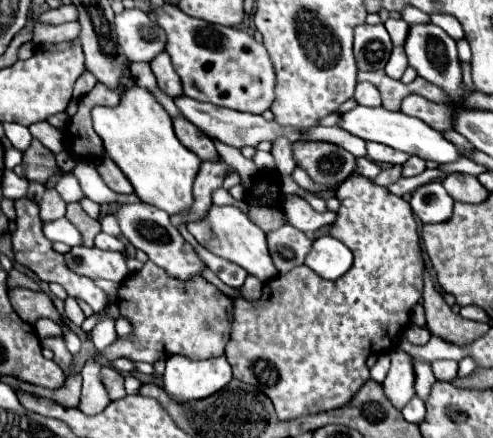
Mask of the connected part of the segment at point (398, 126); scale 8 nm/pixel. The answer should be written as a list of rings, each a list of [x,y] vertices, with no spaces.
[[[355,106],[353,110],[345,112],[339,120],[339,128],[343,128],[345,132],[359,136],[363,140],[371,140],[371,142],[381,142],[385,146],[391,146],[395,150],[403,150],[409,154],[415,154],[423,160],[433,160],[433,162],[441,162],[441,164],[449,164],[457,160],[457,150],[451,142],[447,142],[441,132],[433,130],[431,126],[427,126],[425,122],[421,122],[419,118],[407,116],[403,112],[391,112],[385,110],[383,106],[379,108],[369,108],[369,106]]]

